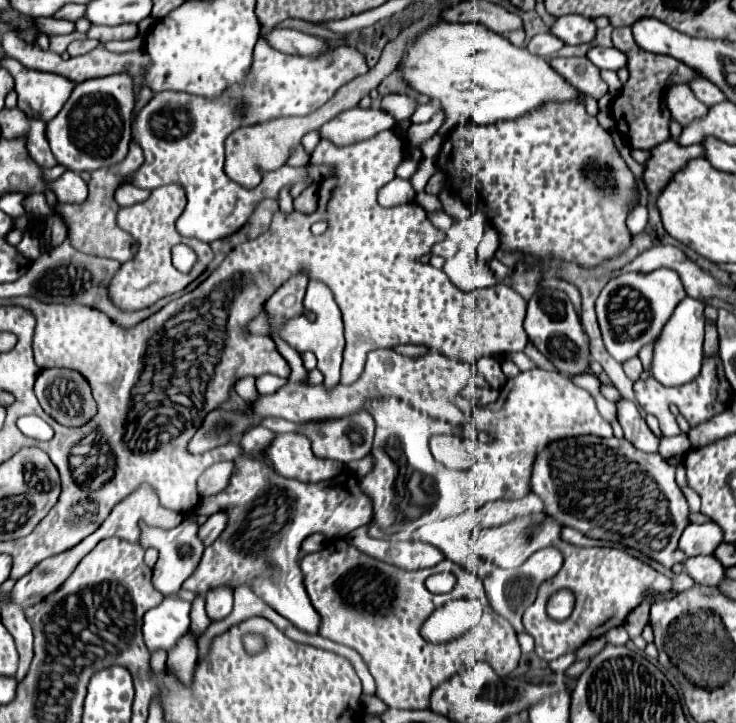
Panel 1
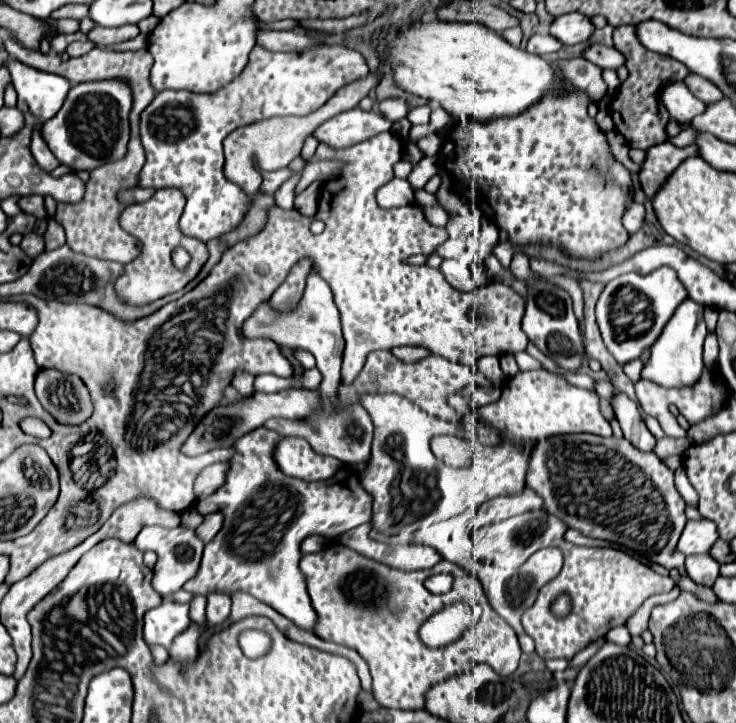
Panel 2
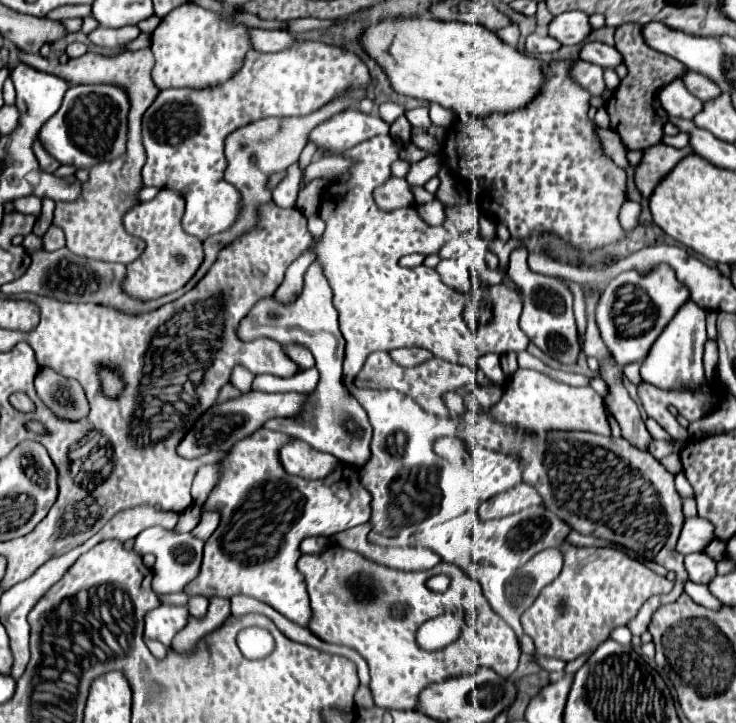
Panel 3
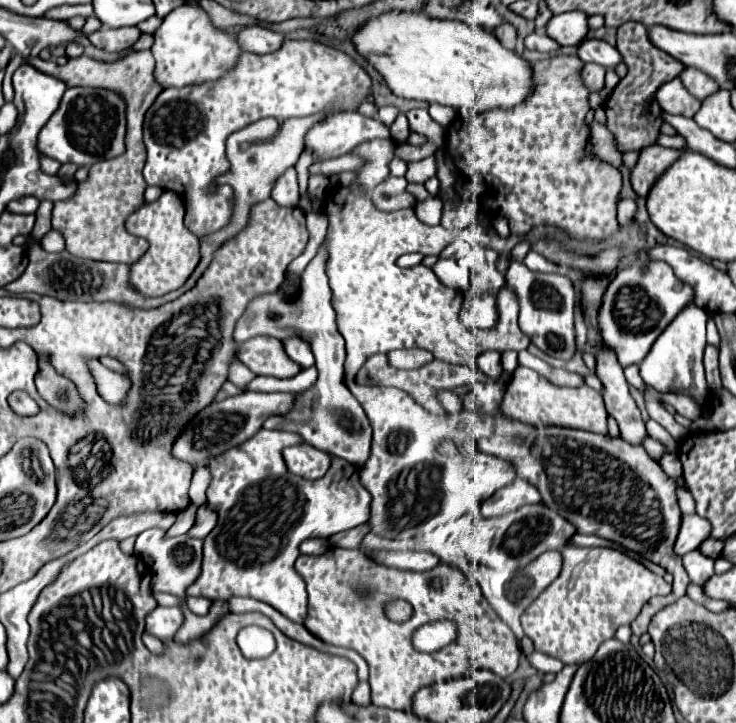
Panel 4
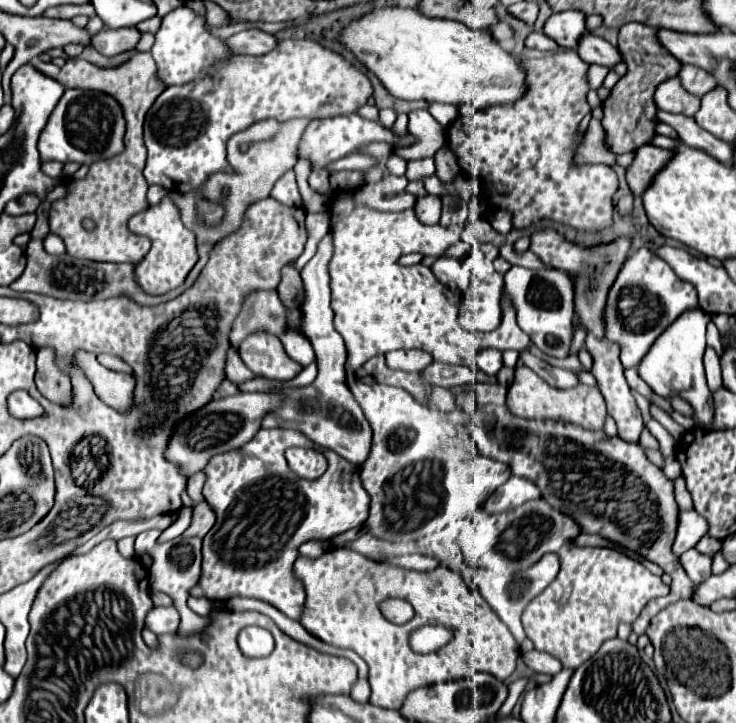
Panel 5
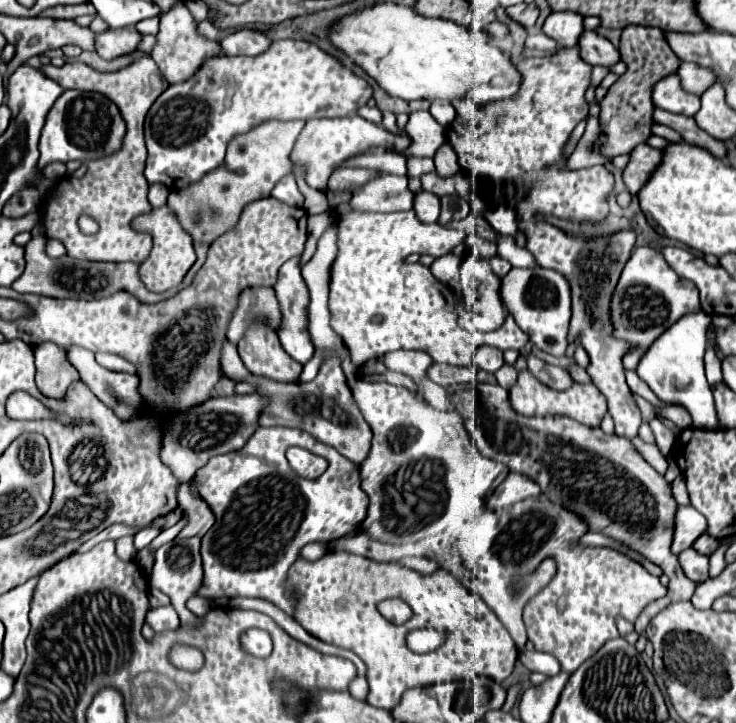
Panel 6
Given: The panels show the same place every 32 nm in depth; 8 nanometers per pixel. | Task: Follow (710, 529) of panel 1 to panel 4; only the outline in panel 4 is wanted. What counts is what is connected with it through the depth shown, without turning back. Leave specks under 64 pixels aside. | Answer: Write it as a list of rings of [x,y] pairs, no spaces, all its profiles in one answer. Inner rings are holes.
[[[684,514],[682,524],[680,524],[680,532],[678,532],[678,538],[676,538],[674,552],[678,556],[682,556],[690,550],[696,550],[700,546],[700,542],[708,536],[710,536],[708,520],[700,518],[698,514]]]

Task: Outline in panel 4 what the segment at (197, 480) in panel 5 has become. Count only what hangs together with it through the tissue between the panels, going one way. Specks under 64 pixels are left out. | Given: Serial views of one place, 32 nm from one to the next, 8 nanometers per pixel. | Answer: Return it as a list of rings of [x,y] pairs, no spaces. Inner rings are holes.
[[[198,468],[192,474],[192,484],[190,484],[190,500],[204,500],[204,490],[210,484],[210,476],[208,476],[208,468]]]

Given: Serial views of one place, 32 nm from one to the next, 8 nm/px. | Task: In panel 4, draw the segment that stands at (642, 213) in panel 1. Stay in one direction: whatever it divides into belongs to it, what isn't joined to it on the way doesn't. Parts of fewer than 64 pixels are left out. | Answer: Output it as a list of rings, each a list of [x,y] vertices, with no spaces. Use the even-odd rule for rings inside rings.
[[[622,198],[618,202],[618,222],[620,224],[628,224],[634,218],[634,212],[636,212],[636,202],[634,200]]]

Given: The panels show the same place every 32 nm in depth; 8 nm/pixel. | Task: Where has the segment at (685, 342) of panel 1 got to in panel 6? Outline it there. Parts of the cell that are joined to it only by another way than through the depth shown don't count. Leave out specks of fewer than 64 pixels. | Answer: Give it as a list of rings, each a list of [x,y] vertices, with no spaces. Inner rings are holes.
[[[704,312],[682,316],[668,332],[664,332],[648,352],[640,358],[638,376],[650,386],[650,390],[666,404],[678,404],[686,408],[692,416],[694,428],[718,430],[714,398],[710,392],[710,384],[704,376],[704,352],[706,352],[706,328],[712,324],[712,318]]]

